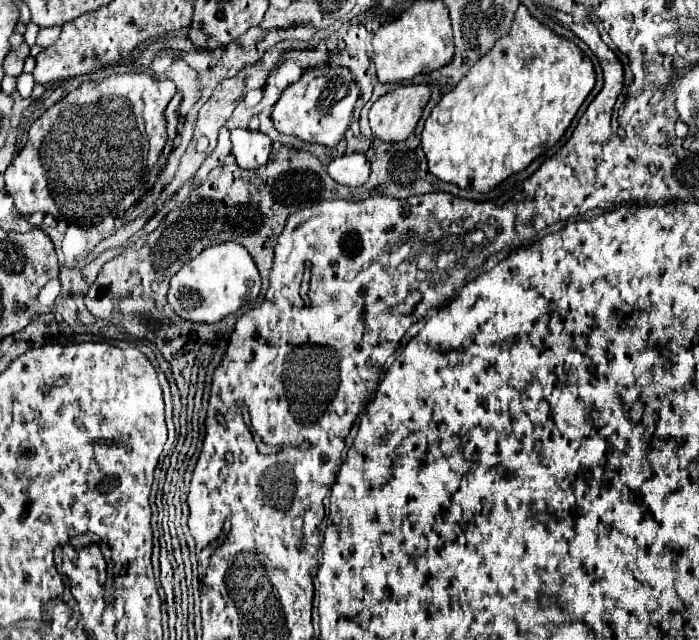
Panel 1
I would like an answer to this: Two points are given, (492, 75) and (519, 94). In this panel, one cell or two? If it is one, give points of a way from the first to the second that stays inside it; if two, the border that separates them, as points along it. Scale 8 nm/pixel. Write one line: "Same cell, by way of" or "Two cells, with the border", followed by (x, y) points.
Same cell, by way of (515, 100)

